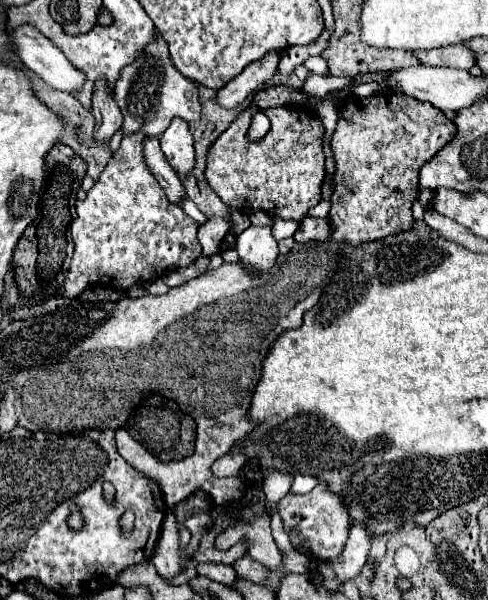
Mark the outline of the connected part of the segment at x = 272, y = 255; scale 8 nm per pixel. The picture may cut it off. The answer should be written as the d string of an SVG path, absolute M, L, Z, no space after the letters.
M249 226L247 230L243 230L237 236L237 254L249 276L261 276L263 272L267 272L279 256L271 228Z

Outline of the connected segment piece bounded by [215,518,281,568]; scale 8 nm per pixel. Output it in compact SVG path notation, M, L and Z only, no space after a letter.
M265 518L255 520L251 526L243 523L233 524L228 529L227 535L219 535L216 538L215 547L220 551L226 551L242 537L247 537L249 540L249 556L259 564L263 564L265 568L275 568L281 562L279 550L271 536L269 522L265 522Z

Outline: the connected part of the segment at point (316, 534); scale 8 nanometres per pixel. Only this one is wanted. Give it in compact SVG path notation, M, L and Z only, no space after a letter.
M319 482L309 494L293 494L289 492L285 498L277 502L277 512L283 520L283 530L287 534L301 534L303 548L313 562L329 562L337 560L345 548L349 534L349 510L343 504L341 496L331 492L325 482Z

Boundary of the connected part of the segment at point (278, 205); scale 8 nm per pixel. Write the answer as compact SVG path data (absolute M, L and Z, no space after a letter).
M307 104L267 108L263 112L271 120L271 130L259 144L251 144L245 134L257 112L257 106L245 108L223 136L215 140L207 158L207 182L231 208L241 212L261 210L273 218L301 222L309 208L321 200L321 184L325 178L323 122Z

